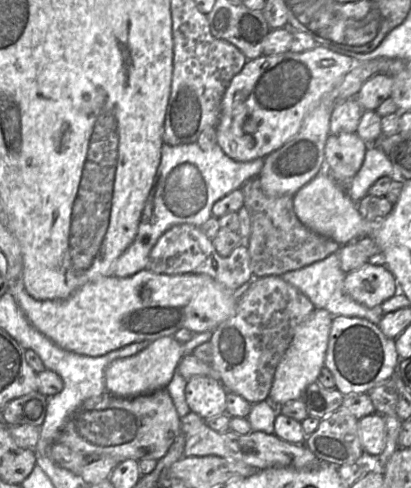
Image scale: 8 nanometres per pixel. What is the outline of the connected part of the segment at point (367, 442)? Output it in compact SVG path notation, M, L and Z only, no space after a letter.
M373 413L358 422L361 445L366 457L378 457L385 448L386 426L381 414Z

